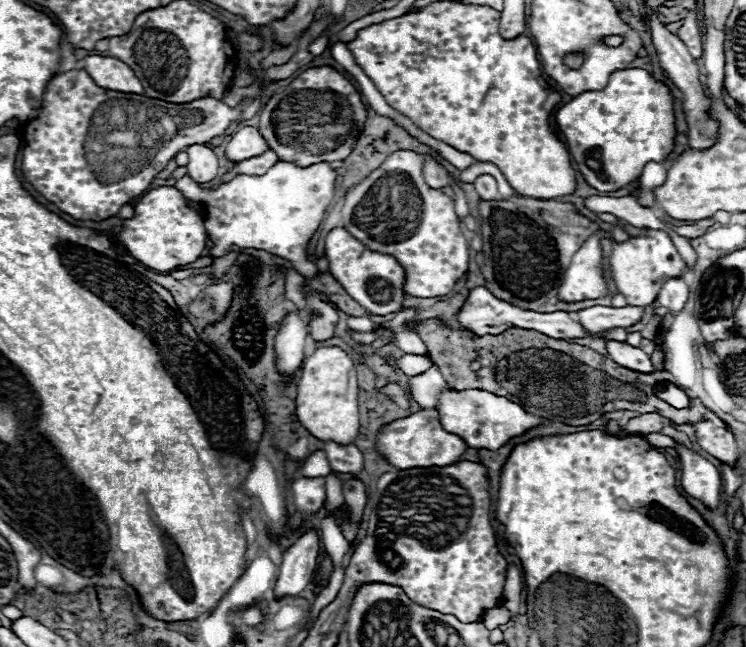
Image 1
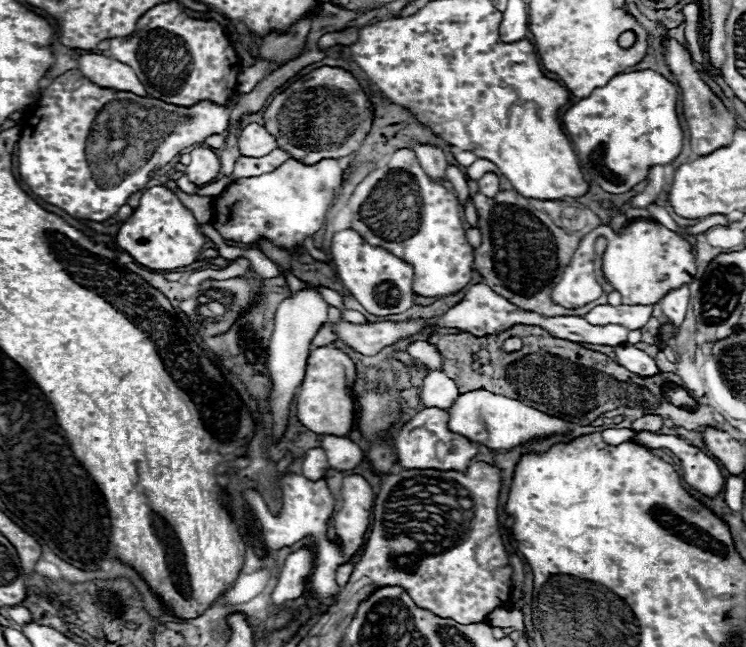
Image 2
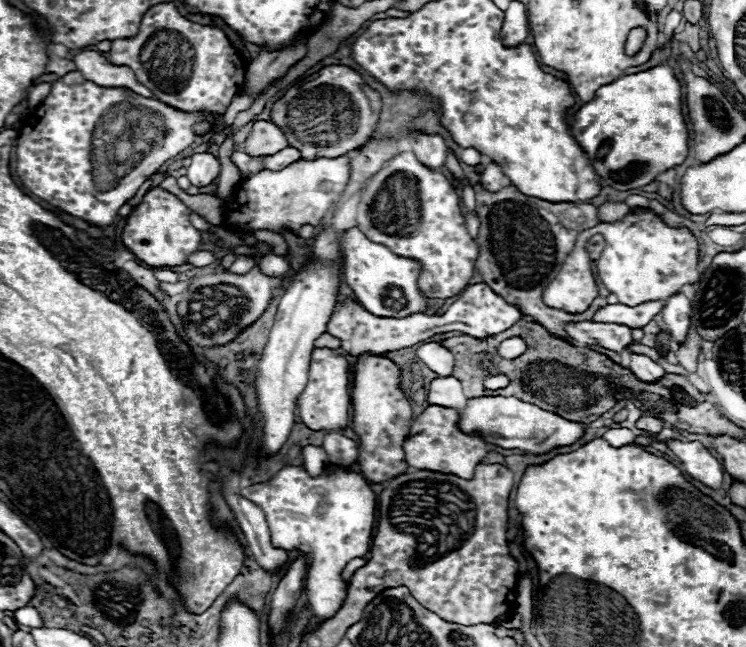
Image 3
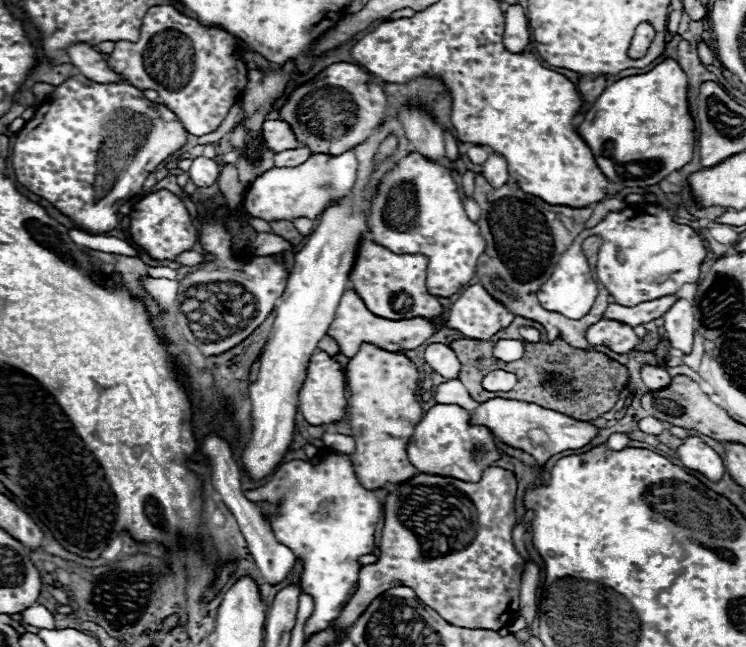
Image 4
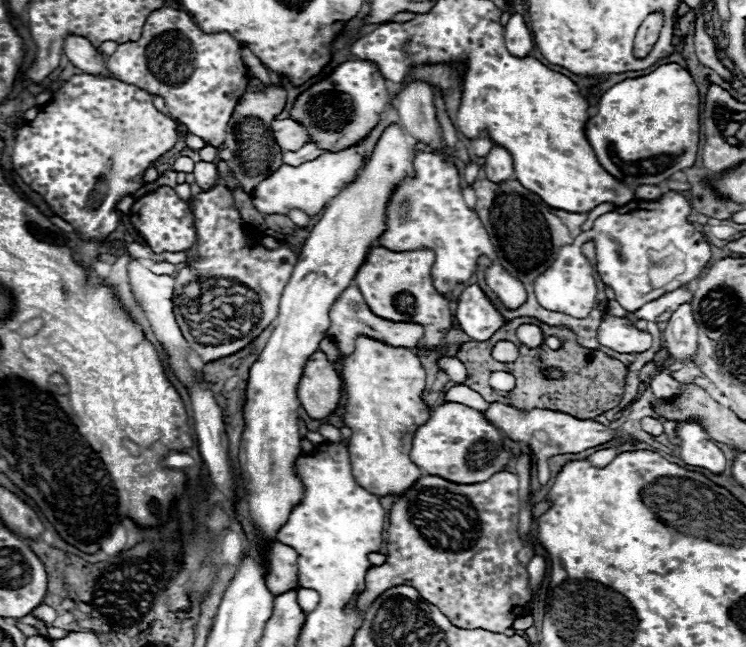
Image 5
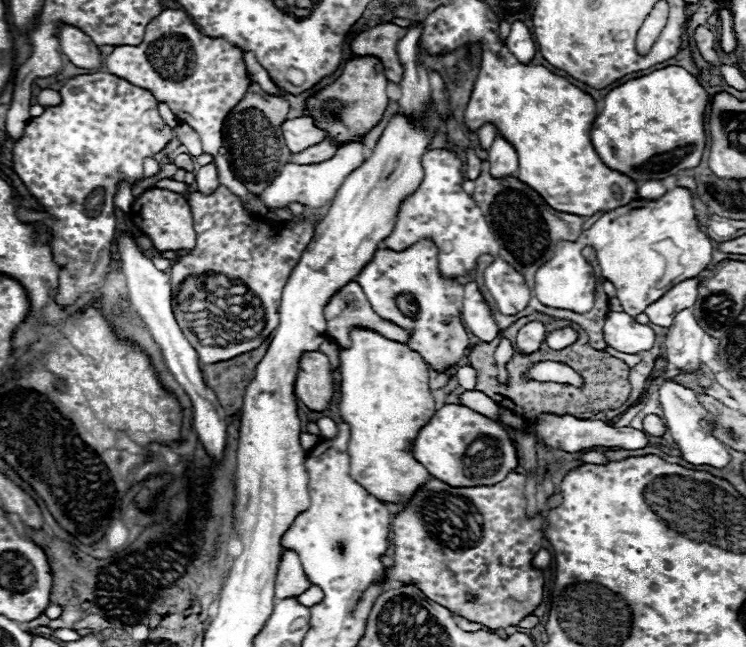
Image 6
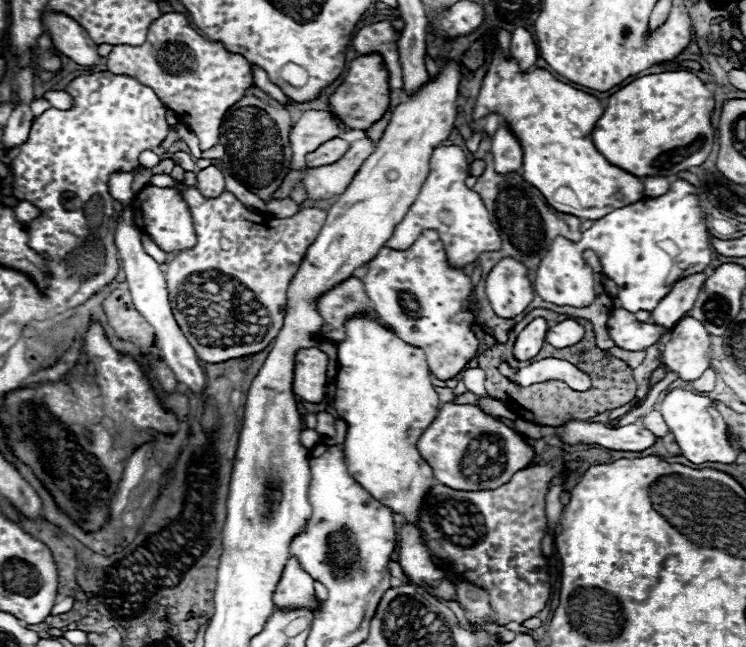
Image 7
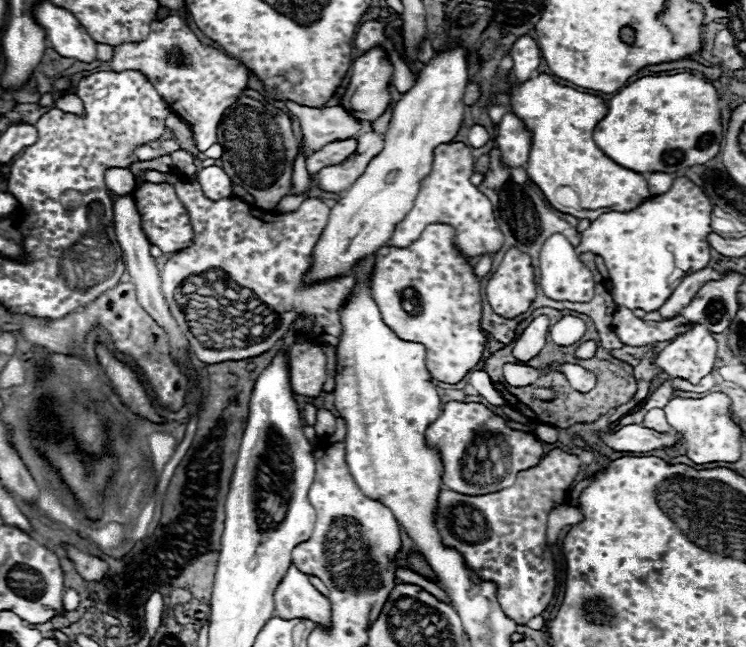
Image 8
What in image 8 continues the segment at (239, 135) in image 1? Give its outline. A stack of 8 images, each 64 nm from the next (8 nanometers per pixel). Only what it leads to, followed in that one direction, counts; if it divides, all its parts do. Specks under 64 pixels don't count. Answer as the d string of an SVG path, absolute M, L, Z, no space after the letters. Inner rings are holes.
M290 101L284 104L300 120L306 150L318 150L320 146L330 144L332 140L352 138L366 126L342 106L318 110L318 108L308 108ZM298 154L298 158L296 158L296 162L294 162L294 194L298 194L298 192L302 192L302 190L306 190L308 188L308 170L306 170L306 166L304 166L304 158L306 156L302 156L302 154Z

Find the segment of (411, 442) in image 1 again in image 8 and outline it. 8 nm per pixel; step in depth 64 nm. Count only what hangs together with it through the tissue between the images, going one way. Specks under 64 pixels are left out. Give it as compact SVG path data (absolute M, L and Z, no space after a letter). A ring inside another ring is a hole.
M446 402L440 418L426 430L426 442L440 448L446 488L470 496L490 494L512 486L518 472L538 466L544 458L544 448L536 434L508 428L502 416L476 402Z

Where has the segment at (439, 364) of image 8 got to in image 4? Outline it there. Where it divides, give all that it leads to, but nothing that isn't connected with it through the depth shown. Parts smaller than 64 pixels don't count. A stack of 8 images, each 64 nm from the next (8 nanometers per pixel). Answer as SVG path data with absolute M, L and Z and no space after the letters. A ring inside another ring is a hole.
M364 238L350 274L350 282L358 296L364 300L366 308L380 318L426 318L430 322L438 322L444 316L444 306L426 288L426 268L428 258L422 254L394 254L388 248Z

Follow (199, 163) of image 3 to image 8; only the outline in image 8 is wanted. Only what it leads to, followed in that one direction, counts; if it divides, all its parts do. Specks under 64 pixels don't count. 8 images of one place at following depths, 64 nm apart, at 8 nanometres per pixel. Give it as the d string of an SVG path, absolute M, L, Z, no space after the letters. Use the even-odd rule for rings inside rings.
M220 166L202 168L196 174L196 180L200 182L204 196L210 198L210 200L222 200L222 198L234 196L234 192L232 192L232 180L224 172L224 168L220 168Z

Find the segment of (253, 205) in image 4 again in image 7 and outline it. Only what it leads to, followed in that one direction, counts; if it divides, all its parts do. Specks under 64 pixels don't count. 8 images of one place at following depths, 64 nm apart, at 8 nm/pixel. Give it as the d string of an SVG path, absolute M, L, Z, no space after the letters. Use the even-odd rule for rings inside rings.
M368 136L354 140L350 144L350 150L334 164L328 166L320 166L320 168L308 168L306 172L296 172L290 170L290 174L284 178L280 190L274 194L274 198L286 198L290 196L292 184L296 180L302 180L306 186L306 192L310 198L332 198L340 192L344 192L344 188L348 188L348 184L352 182L352 176L360 170L360 166L364 164L364 160L376 150L376 142L372 142Z

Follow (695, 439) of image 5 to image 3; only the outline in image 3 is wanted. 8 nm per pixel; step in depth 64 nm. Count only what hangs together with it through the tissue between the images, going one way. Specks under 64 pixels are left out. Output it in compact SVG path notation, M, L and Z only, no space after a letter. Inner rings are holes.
M698 440L668 442L668 448L680 458L686 474L690 474L692 478L700 480L710 488L720 488L724 466Z

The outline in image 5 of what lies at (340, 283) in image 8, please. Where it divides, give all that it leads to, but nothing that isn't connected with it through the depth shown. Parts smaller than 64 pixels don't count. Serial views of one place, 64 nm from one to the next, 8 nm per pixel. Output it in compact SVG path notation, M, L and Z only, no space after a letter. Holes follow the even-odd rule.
M218 184L214 186L210 192L200 192L192 202L192 212L194 212L194 228L196 228L196 258L186 262L186 266L176 274L176 284L188 284L194 280L202 280L206 276L228 276L234 280L240 280L242 284L248 284L248 288L252 288L260 302L262 302L262 322L259 322L250 331L247 336L236 338L218 346L202 346L192 342L192 348L198 352L198 356L204 362L212 362L212 360L220 360L224 356L236 353L250 344L265 328L270 326L270 322L276 318L278 314L278 302L280 302L280 294L284 290L284 284L288 282L292 268L298 260L298 254L294 252L294 248L284 242L280 248L268 250L262 246L260 240L256 240L258 232L254 228L244 228L244 222L240 218L240 212L236 210L236 206L228 206L228 202L234 202L232 192ZM352 284L348 286L332 304L330 308L330 328L328 328L328 336L334 338L334 342L340 346L342 354L352 354L354 352L354 340L356 336L370 336L376 338L380 342L386 342L390 346L402 346L402 348L416 348L416 342L422 338L422 326L418 324L406 324L406 322L392 322L392 320L384 320L376 314L372 314L372 310L368 308L362 292Z

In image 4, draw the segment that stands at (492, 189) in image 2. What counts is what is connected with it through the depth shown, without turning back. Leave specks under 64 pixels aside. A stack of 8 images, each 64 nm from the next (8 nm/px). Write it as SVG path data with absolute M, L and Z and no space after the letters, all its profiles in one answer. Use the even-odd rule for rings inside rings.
M490 152L488 160L482 164L482 174L488 180L488 184L492 184L494 188L500 188L500 184L506 184L510 174L508 174L508 164L504 156Z

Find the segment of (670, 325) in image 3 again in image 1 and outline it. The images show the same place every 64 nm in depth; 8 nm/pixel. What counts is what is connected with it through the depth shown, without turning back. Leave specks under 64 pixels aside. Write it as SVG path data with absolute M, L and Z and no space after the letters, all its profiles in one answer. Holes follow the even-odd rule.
M680 278L668 280L658 294L658 302L664 308L668 308L668 312L678 314L684 308L684 304L688 302L688 284Z

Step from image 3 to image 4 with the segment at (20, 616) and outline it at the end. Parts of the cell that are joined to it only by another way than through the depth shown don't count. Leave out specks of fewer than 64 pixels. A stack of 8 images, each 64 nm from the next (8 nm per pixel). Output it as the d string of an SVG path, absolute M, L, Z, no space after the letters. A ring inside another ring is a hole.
M36 604L36 606L30 606L28 610L22 612L22 618L26 624L30 626L36 626L36 628L46 628L46 630L55 629L55 620L50 610L46 610L42 604Z

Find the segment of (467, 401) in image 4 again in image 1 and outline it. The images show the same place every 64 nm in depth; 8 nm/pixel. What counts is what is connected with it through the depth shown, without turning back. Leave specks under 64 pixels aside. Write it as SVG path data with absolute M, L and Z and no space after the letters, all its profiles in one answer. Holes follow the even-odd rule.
M432 366L430 370L426 370L424 374L414 376L408 382L408 390L414 402L418 402L422 408L436 408L440 404L440 394L442 390L450 390L452 386L444 380L444 376L440 374L440 370L436 366Z

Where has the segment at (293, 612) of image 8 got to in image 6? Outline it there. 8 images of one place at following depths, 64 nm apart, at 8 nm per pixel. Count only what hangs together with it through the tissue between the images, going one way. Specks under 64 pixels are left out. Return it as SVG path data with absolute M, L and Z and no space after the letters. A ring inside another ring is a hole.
M286 550L284 552L284 558L280 562L280 568L278 568L278 576L276 576L276 586L274 586L274 592L276 592L276 600L284 600L288 596L292 598L298 598L302 592L306 592L310 588L310 580L308 576L304 574L302 570L302 564L296 556L296 552L292 550Z

